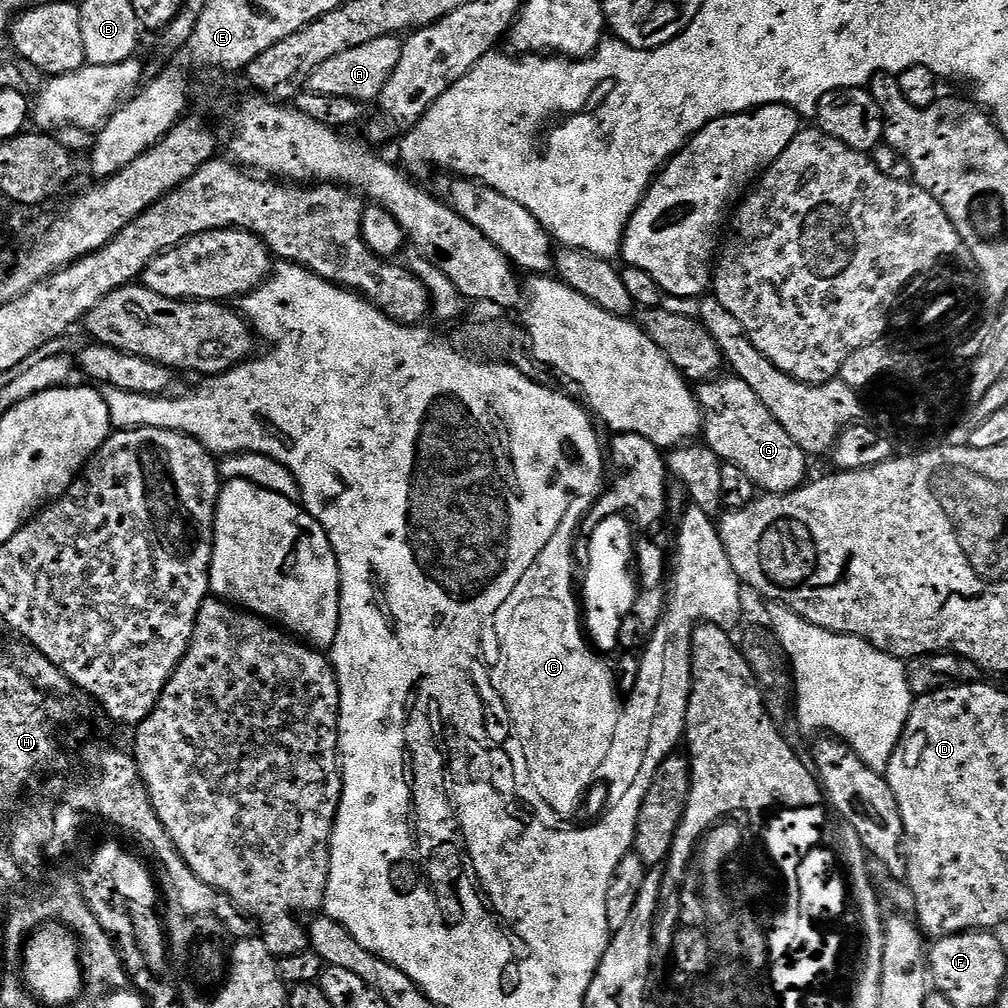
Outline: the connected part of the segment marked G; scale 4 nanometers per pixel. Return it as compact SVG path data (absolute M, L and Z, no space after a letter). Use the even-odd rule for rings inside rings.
M734 374L727 375L701 383L695 389L702 417L703 443L707 444L710 450L714 450L714 454L718 454L718 458L723 463L742 466L742 470L746 470L746 474L754 478L757 489L761 493L781 496L787 492L793 492L796 488L804 487L809 479L808 453L802 450L802 446L798 446L798 442L794 442L794 438L790 438L790 434L786 434L786 430L782 430L782 426L778 426L778 418L774 418L774 414L770 414L770 410L762 406L762 398L758 398L758 394L754 394L754 390L746 386L746 382L742 382Z

